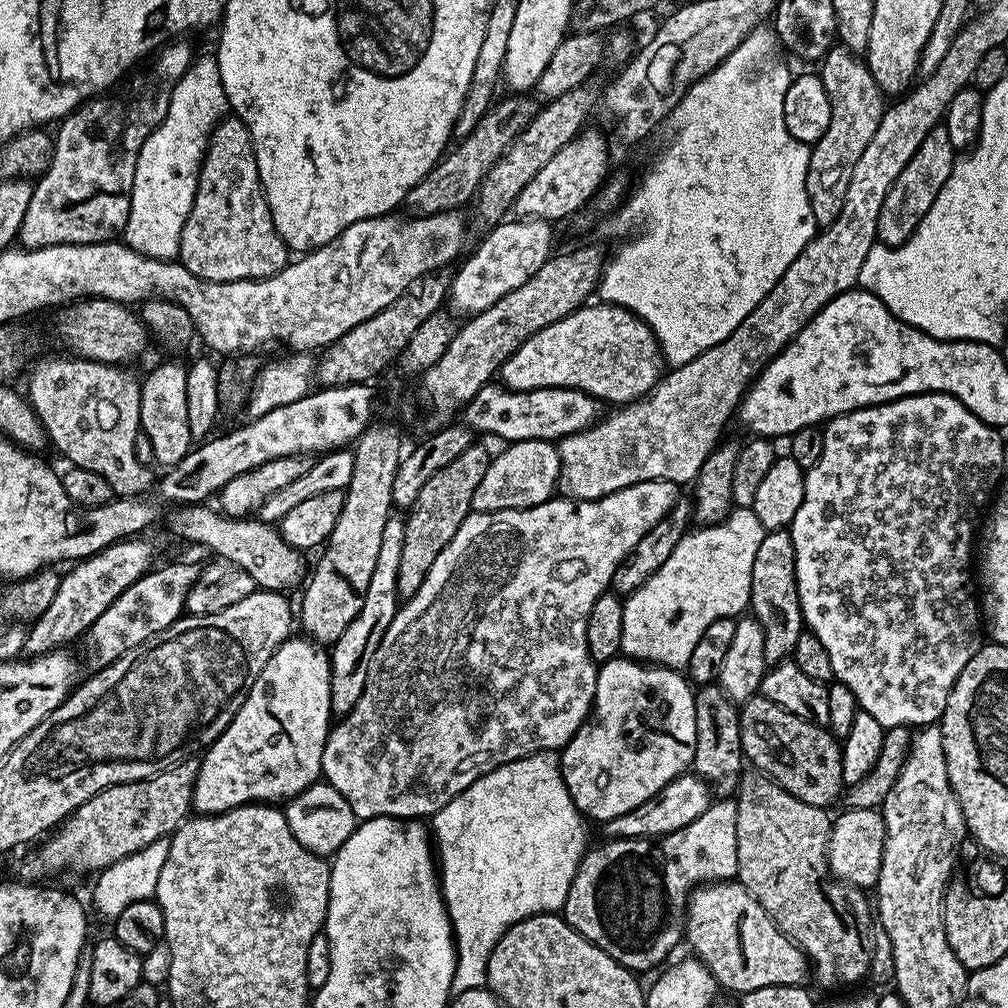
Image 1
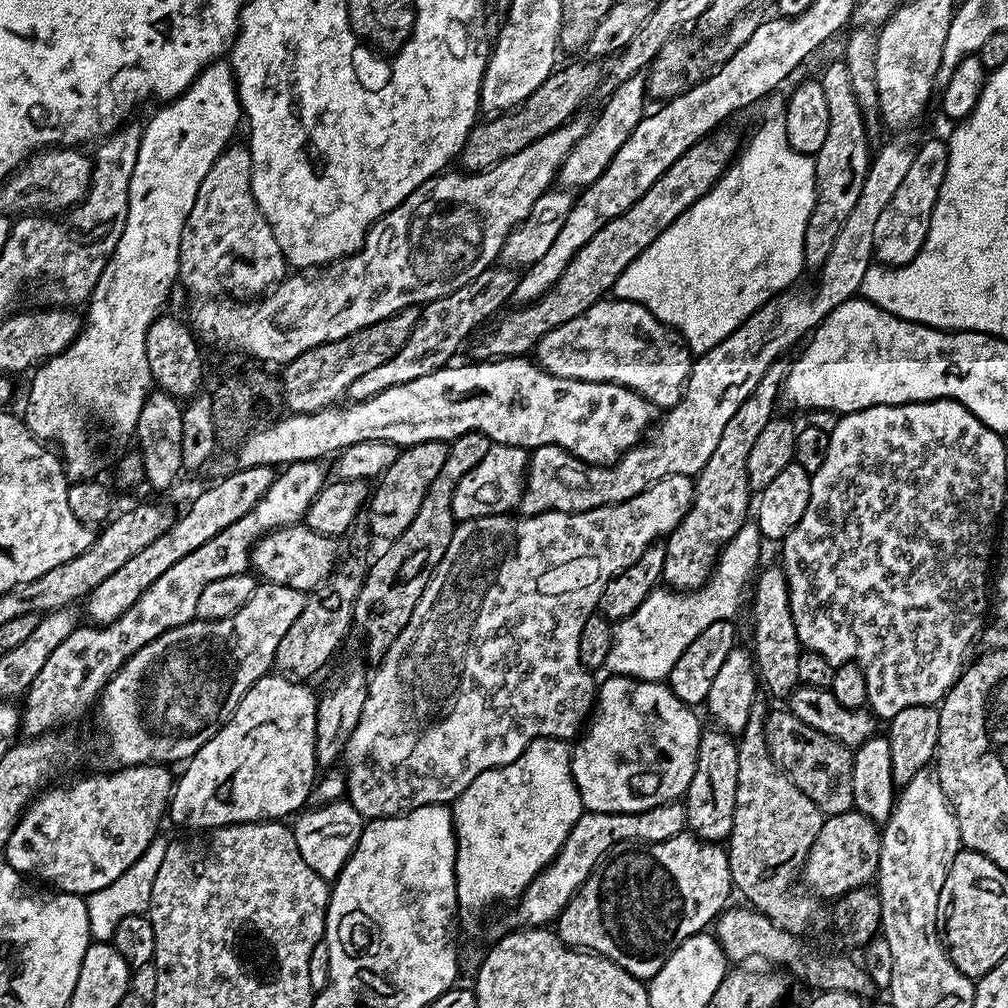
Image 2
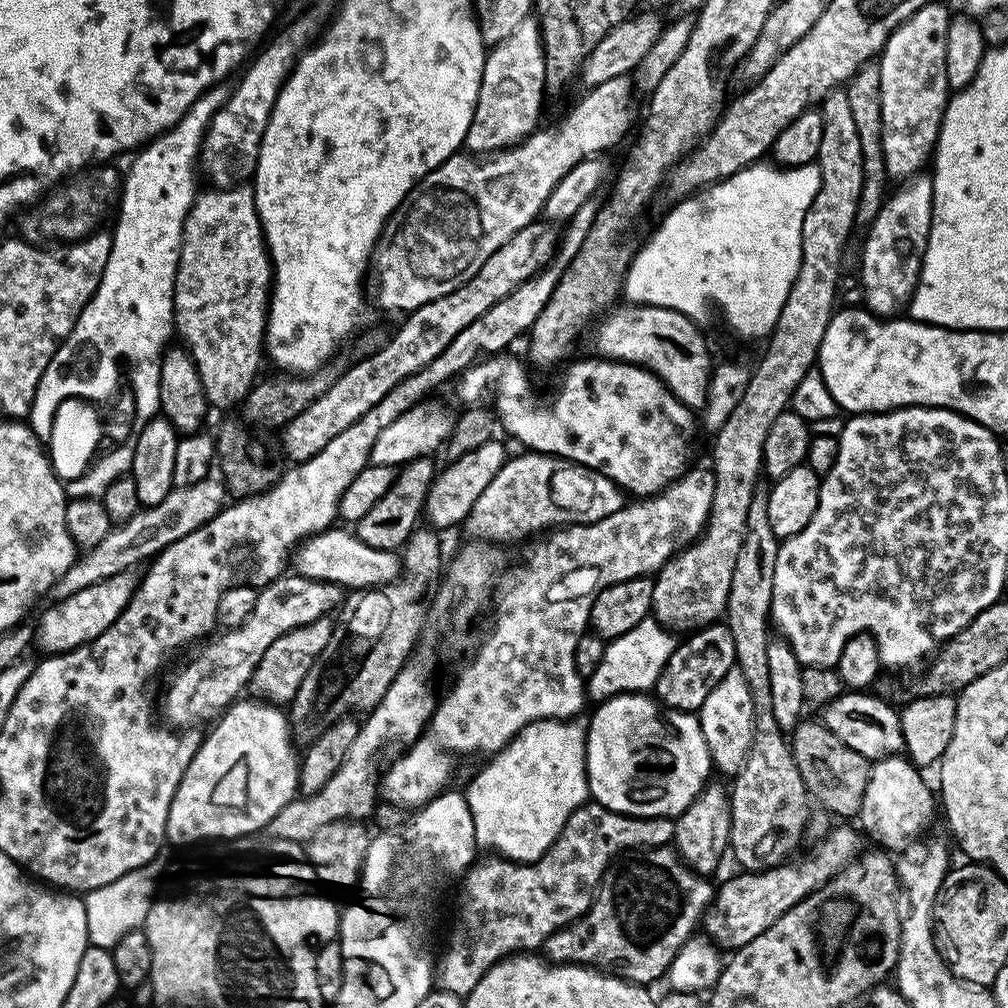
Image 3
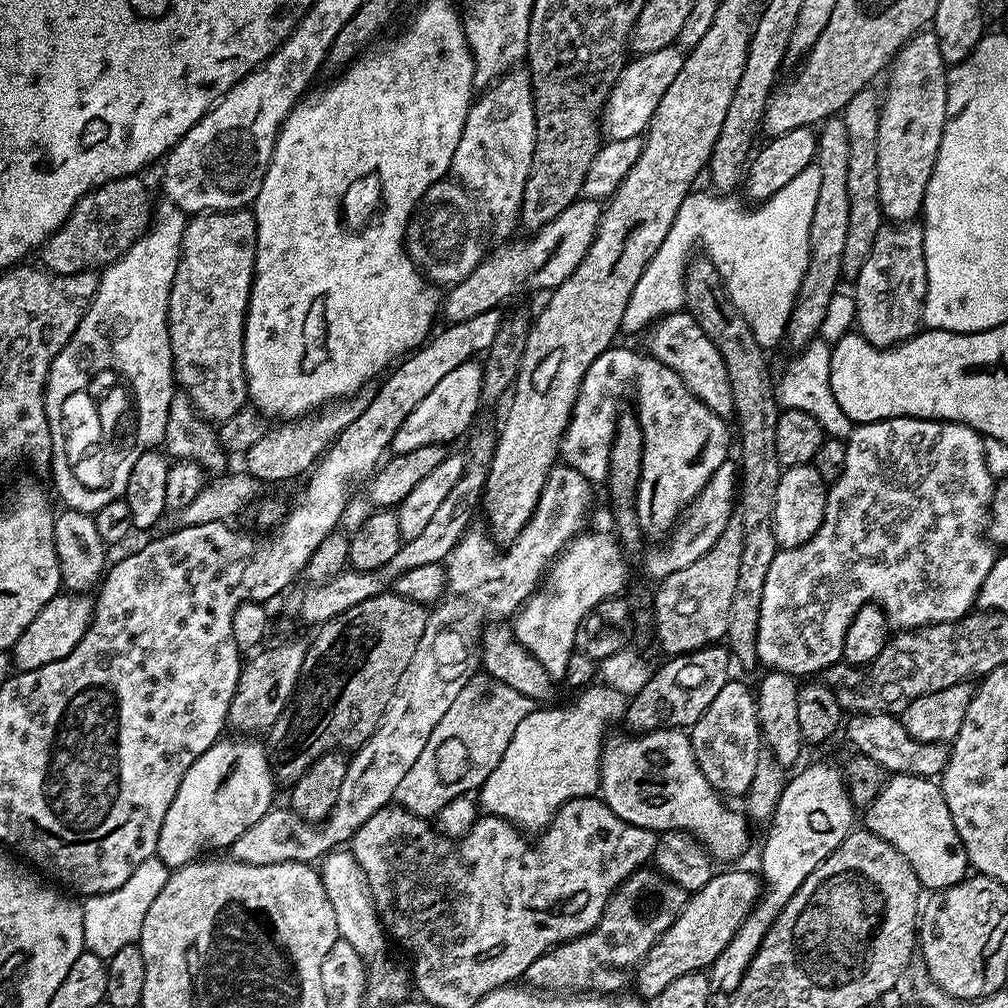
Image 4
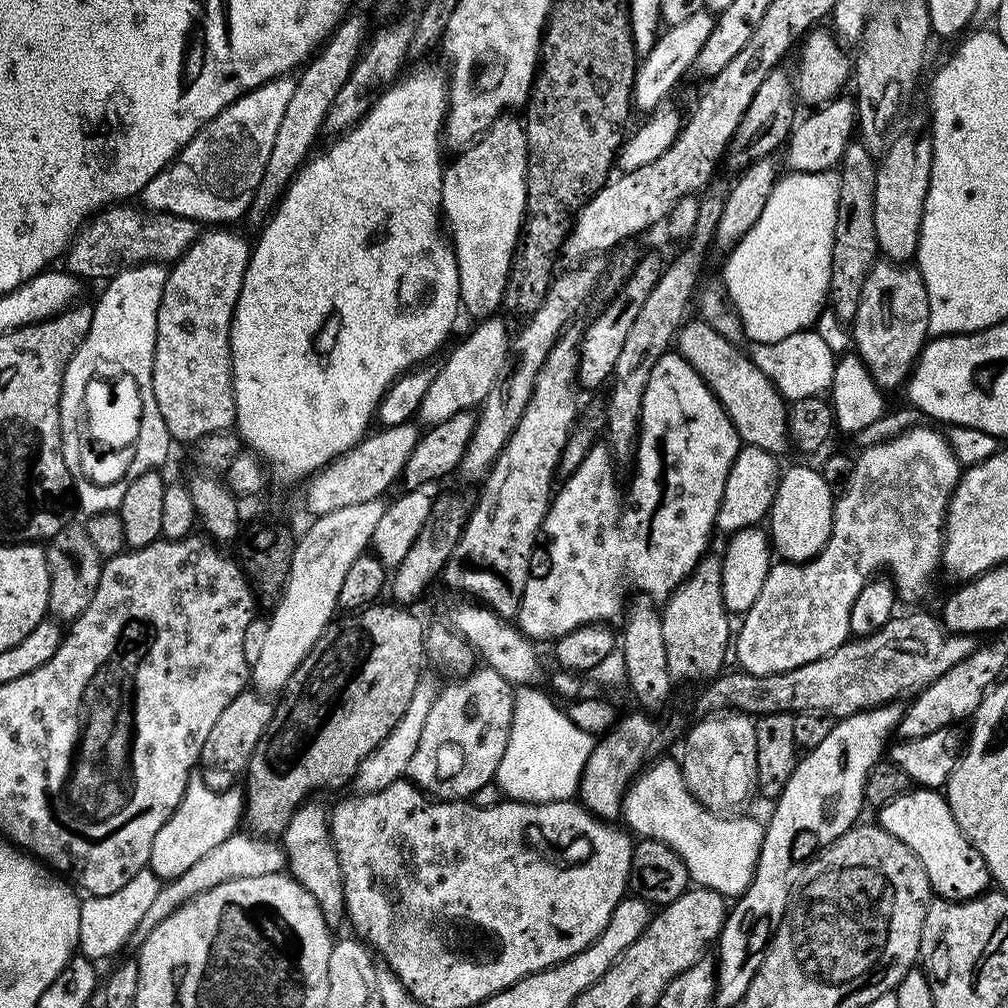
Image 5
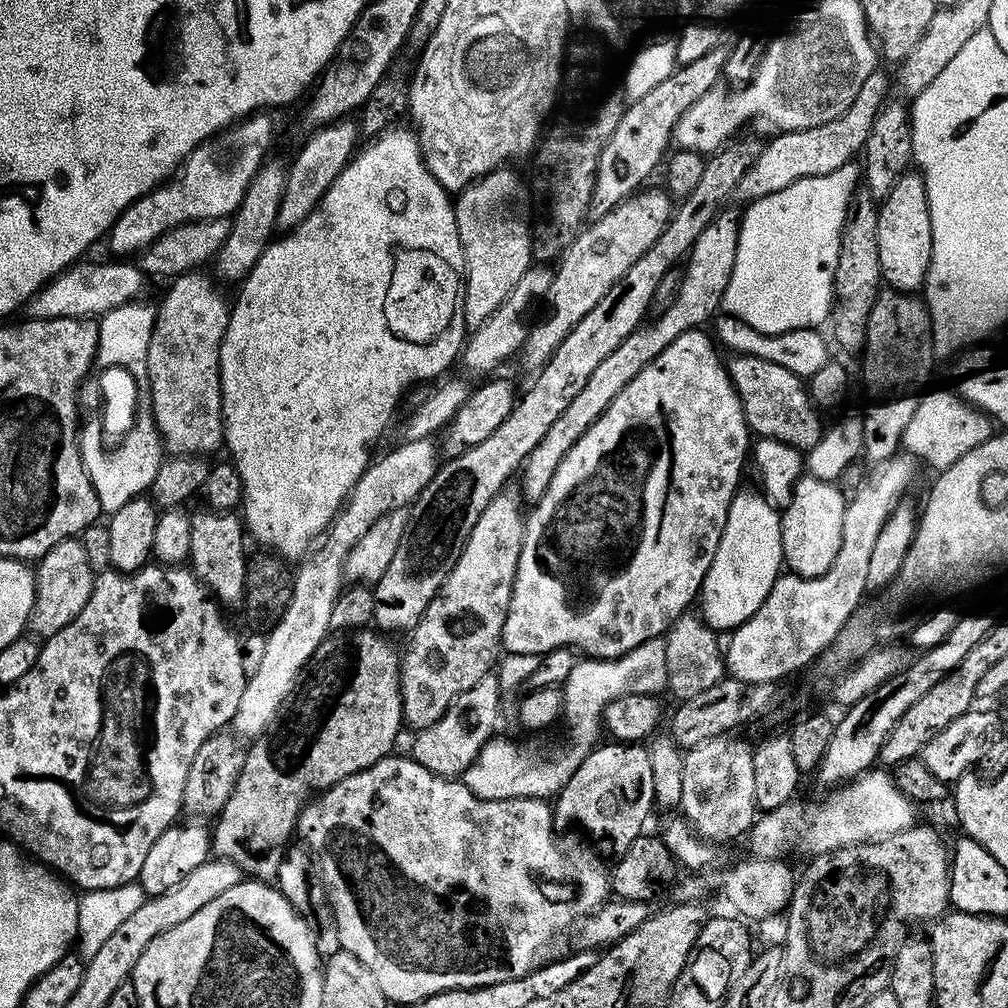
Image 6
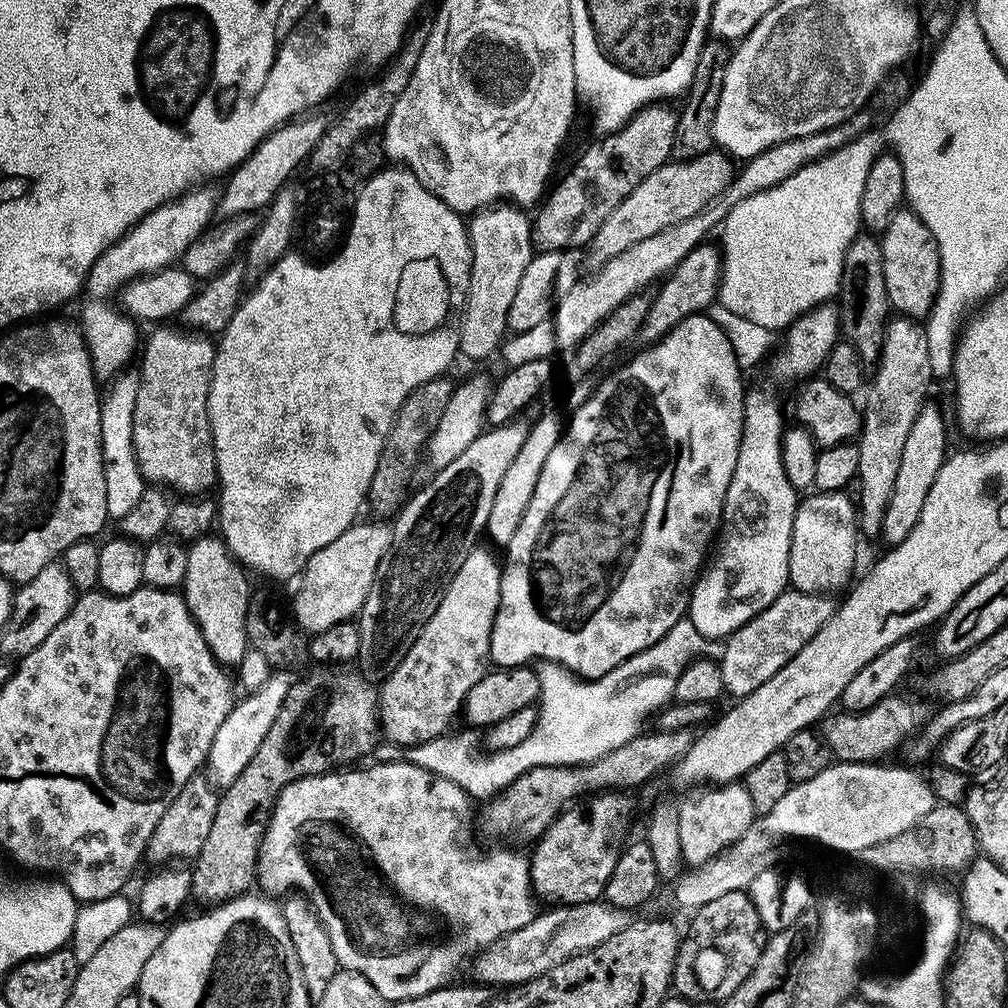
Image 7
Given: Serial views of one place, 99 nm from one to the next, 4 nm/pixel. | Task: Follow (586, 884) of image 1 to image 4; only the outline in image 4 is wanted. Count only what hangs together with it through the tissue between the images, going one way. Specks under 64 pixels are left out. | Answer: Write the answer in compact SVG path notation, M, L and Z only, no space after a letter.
M648 866L637 868L614 890L595 928L565 944L555 944L528 967L527 987L549 994L619 993L633 969L679 918L685 899L686 893L662 873Z

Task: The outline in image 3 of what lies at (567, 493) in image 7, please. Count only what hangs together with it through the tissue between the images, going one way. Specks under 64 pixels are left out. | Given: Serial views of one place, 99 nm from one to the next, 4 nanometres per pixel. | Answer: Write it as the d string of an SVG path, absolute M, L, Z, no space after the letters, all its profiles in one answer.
M493 354L487 358L481 359L479 362L472 365L471 368L467 368L465 372L460 373L456 384L456 396L461 400L464 406L476 406L491 394L496 399L496 408L494 407L494 415L498 421L499 427L504 428L517 440L520 444L525 444L525 449L542 452L546 456L560 456L563 460L573 460L576 464L581 464L587 468L592 468L595 472L600 472L607 478L607 480L613 480L619 488L627 490L629 493L633 492L633 497L636 498L651 498L656 495L657 492L667 488L668 485L674 483L675 480L680 479L690 467L690 461L688 459L692 456L692 439L696 436L696 424L698 428L698 420L694 417L693 409L687 408L677 396L668 389L662 381L660 381L653 372L648 371L646 368L639 367L635 364L626 364L617 360L606 360L603 358L591 358L592 360L580 360L577 364L569 363L567 367L563 369L564 377L560 380L560 385L556 388L556 393L553 394L549 400L543 400L538 393L532 389L532 380L528 377L528 372L524 369L525 361L519 360L516 356L508 356L512 354Z

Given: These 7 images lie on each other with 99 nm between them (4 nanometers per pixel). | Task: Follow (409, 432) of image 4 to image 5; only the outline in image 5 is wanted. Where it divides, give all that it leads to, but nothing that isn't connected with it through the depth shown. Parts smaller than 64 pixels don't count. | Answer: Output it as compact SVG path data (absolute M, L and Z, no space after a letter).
M484 318L480 324L448 357L444 365L436 368L434 382L430 382L430 390L426 390L426 398L420 403L419 419L431 426L446 422L446 418L454 418L454 414L475 409L484 403L486 394L490 394L490 386L498 378L502 366L508 357L510 331L500 318Z

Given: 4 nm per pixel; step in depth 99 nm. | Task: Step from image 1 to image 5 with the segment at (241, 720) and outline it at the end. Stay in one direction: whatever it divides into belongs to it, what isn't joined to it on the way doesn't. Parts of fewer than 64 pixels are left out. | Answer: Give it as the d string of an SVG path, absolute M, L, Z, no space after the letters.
M189 779L184 797L178 802L174 814L154 834L154 846L150 846L148 867L161 881L167 882L186 874L198 858L203 858L214 846L226 842L241 827L244 815L244 793L239 787L233 786L223 790L211 788L205 780Z

